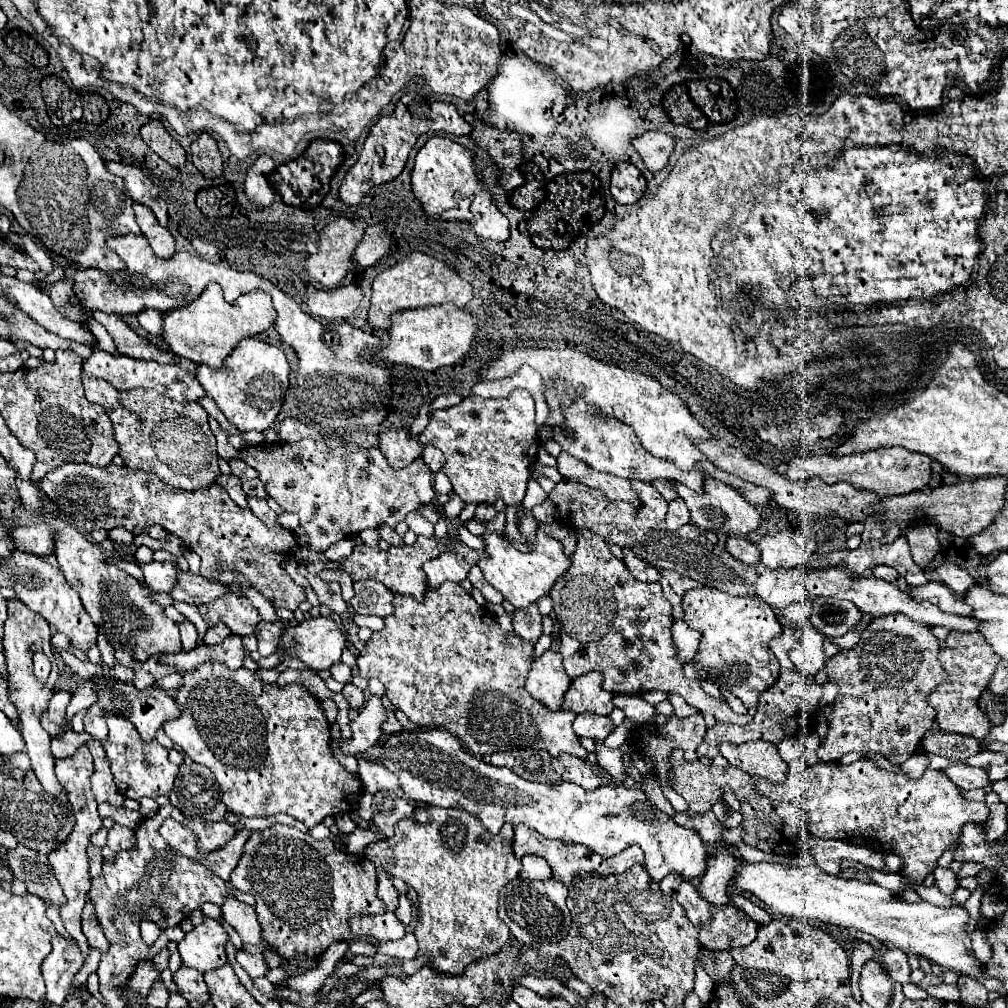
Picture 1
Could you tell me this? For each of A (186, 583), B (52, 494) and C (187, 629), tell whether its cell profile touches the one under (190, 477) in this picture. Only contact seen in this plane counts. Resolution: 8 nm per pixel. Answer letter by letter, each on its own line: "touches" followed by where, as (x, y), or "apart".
A: apart
B: touches (166, 482)
C: apart

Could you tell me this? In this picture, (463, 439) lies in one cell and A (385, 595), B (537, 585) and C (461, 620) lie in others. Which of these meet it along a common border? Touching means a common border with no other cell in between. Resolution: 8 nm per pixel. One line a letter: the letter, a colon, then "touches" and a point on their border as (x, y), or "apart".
A: apart
B: touches (535, 535)
C: apart

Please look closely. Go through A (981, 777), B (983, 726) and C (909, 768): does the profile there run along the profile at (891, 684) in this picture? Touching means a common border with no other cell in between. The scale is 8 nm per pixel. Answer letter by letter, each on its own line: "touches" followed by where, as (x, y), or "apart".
A: apart
B: touches (938, 685)
C: touches (908, 757)

